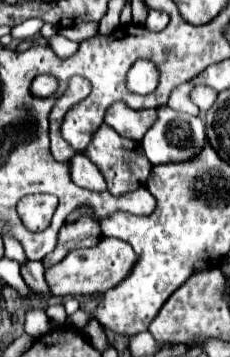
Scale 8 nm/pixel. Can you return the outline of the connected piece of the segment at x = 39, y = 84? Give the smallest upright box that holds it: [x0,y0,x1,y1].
[33,75,57,95]

